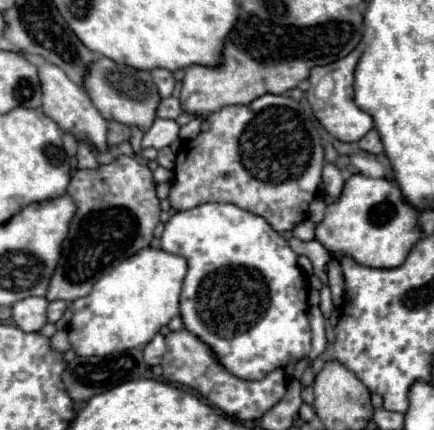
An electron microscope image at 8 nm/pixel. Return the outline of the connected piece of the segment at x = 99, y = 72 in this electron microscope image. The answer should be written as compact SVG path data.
M99 57L93 67L89 67L89 75L85 77L85 91L105 119L115 119L127 127L139 127L141 131L147 131L153 125L161 101L149 71L119 65L107 57Z

